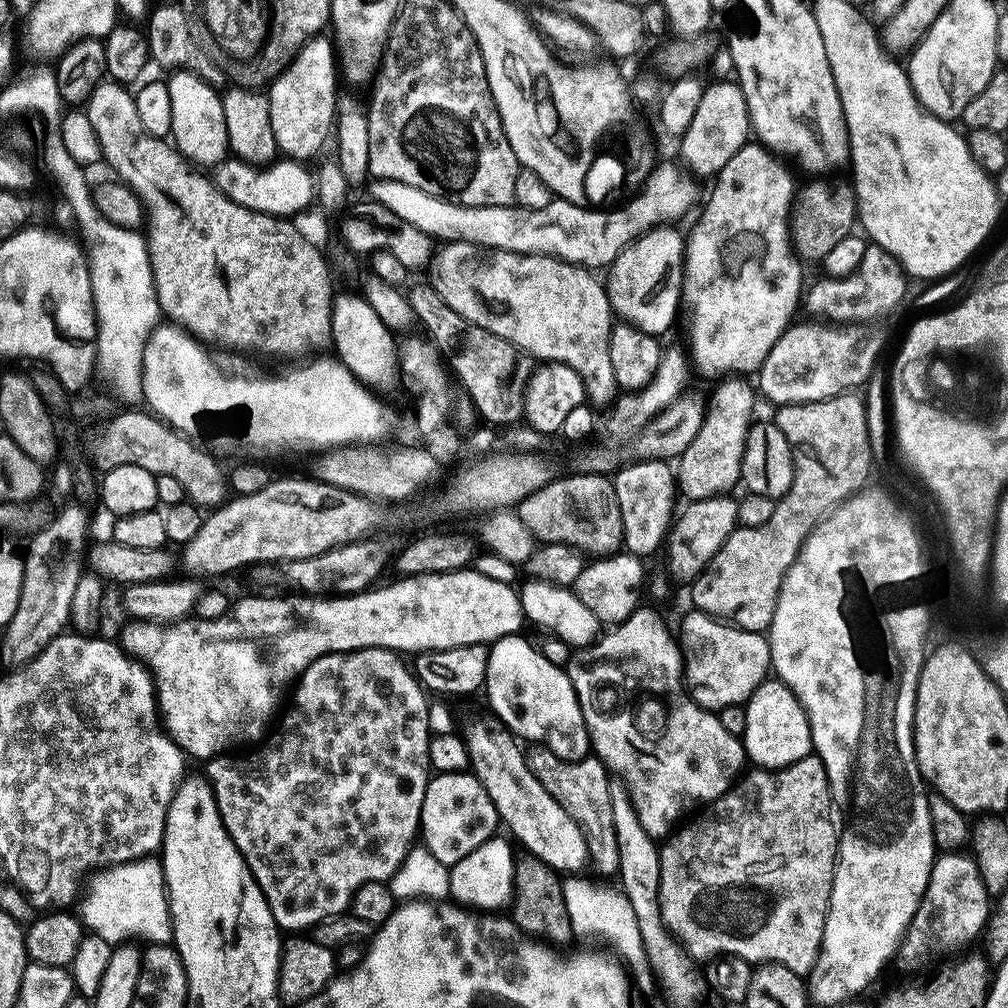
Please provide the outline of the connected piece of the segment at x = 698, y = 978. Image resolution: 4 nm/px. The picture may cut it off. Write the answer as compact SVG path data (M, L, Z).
M616 782L608 789L614 814L614 830L618 838L619 887L626 894L630 906L634 906L634 918L640 931L640 947L646 964L652 967L658 983L662 984L662 994L666 1000L676 996L676 992L692 992L698 1001L705 995L704 976L699 972L697 961L688 955L679 939L666 927L660 915L660 850L657 841L638 822L638 814L628 800L624 785Z

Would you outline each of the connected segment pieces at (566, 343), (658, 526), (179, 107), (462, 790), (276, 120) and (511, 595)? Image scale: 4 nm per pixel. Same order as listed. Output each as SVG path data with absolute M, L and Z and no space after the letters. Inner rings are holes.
M465 240L448 242L441 248L444 249L440 257L438 252L430 264L433 272L430 283L446 302L446 306L450 306L450 310L458 310L458 314L462 314L462 318L471 324L506 338L521 353L529 352L537 356L537 361L570 366L570 370L584 379L584 395L597 409L607 409L613 403L614 366L610 366L610 338L614 313L605 285L601 281L599 284L589 269L579 264L568 264L565 260L555 260L552 256L524 256L521 252L479 248L477 244Z
M641 460L618 472L614 483L618 510L622 510L623 547L633 556L647 558L651 552L661 551L674 523L672 507L678 501L678 485L673 465L667 460Z
M176 70L169 76L172 77L167 77L166 83L170 90L171 143L176 151L193 165L204 170L215 169L224 163L230 152L221 93L187 70Z
M471 771L442 772L429 779L422 802L420 832L423 847L428 848L438 862L451 866L466 858L470 850L482 846L482 842L494 835L496 824L498 826L494 802Z
M316 34L311 37L287 61L284 73L272 84L272 89L266 92L268 105L270 106L270 130L274 130L274 142L277 149L287 159L308 162L311 156L316 156L324 148L324 143L329 143L330 137L334 132L334 121L338 116L336 110L336 76L338 80L338 56L334 51L334 44L328 40L324 34Z
M472 570L425 572L423 576L404 576L397 584L388 584L373 594L376 603L376 632L384 636L379 647L390 648L397 654L437 652L447 648L468 648L471 644L491 645L504 636L515 636L526 624L520 593L511 583L496 580L490 575Z

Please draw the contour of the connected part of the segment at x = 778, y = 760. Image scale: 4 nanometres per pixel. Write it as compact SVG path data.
M769 678L756 687L756 693L746 704L748 717L742 735L742 743L749 761L753 765L764 770L775 770L777 768L788 768L791 764L796 764L806 755L813 751L811 727L808 725L808 715L805 714L800 701L796 699L788 687L780 683L779 679Z

